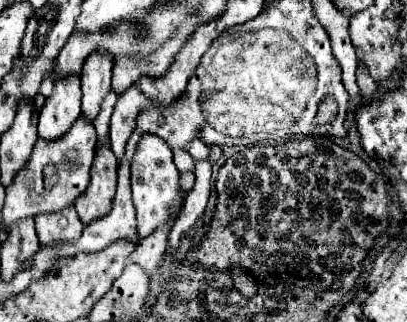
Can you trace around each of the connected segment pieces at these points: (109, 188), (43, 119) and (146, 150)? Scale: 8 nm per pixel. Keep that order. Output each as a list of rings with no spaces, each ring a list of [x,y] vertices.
[[[106,141],[96,149],[88,191],[84,191],[84,195],[74,203],[82,223],[90,223],[110,211],[116,193],[116,169],[116,155],[112,155],[110,141]]]
[[[72,75],[72,79],[54,77],[54,91],[40,111],[38,135],[42,139],[58,139],[72,127],[80,117],[80,95],[80,75]]]
[[[144,135],[140,139],[140,147],[136,149],[136,155],[132,159],[132,201],[136,207],[136,219],[138,219],[138,235],[146,237],[156,227],[164,225],[168,221],[168,215],[176,207],[178,199],[178,169],[172,161],[172,151],[164,139],[156,139],[156,135]]]

